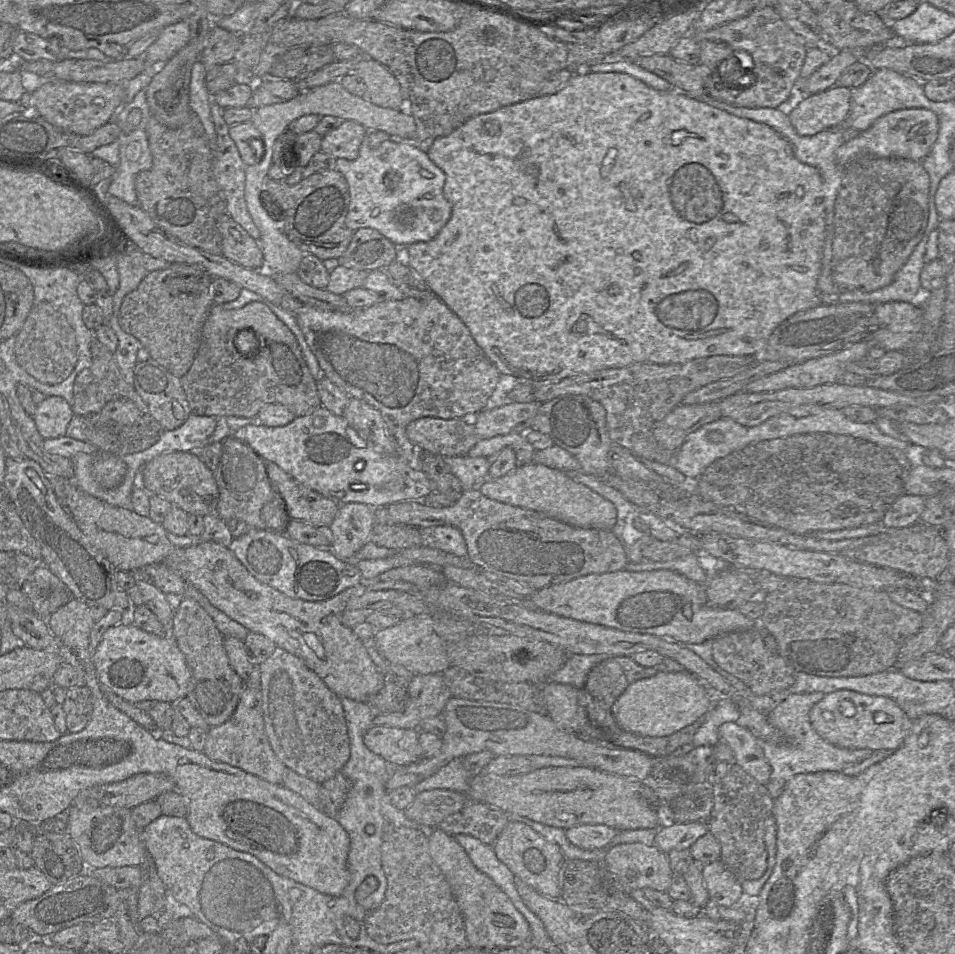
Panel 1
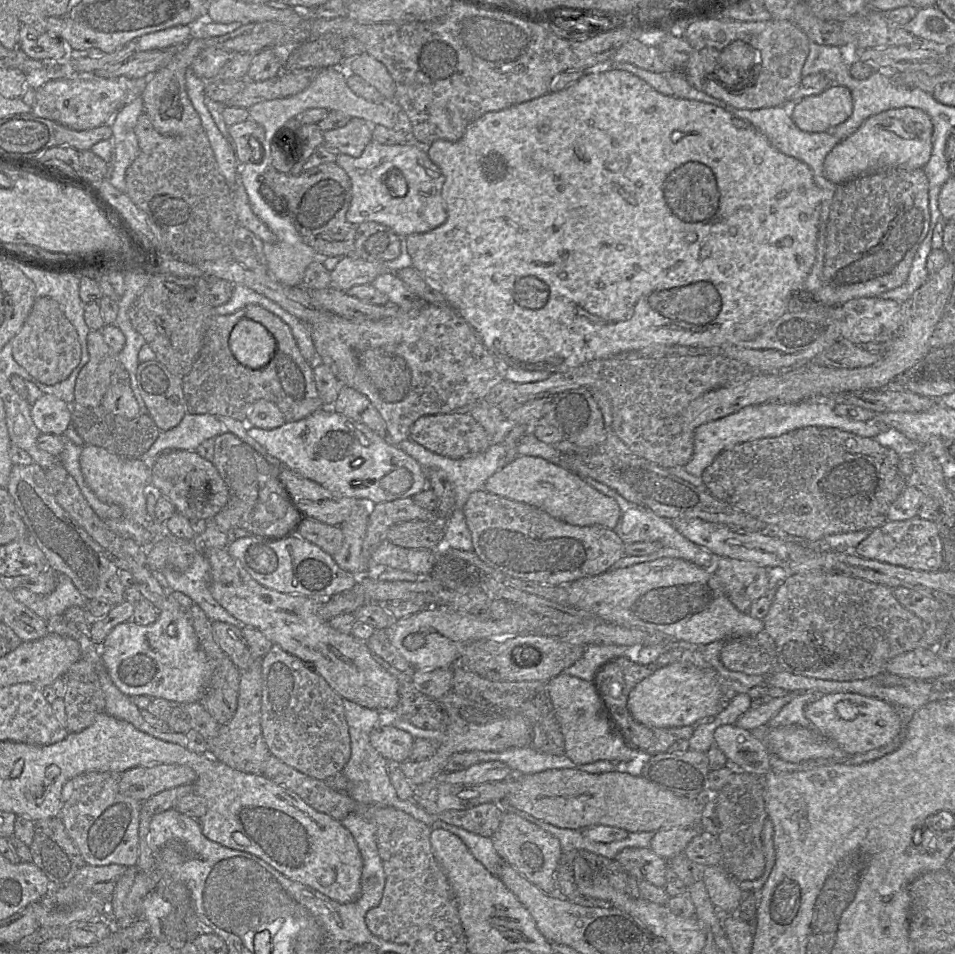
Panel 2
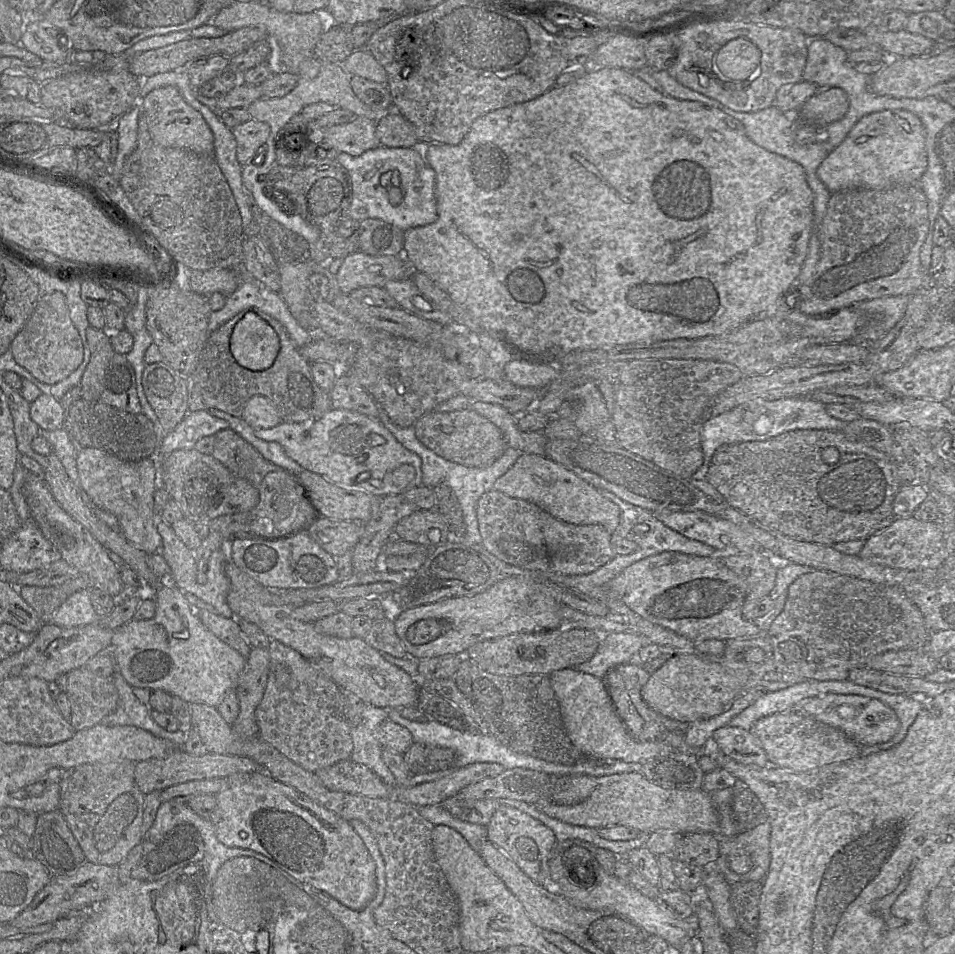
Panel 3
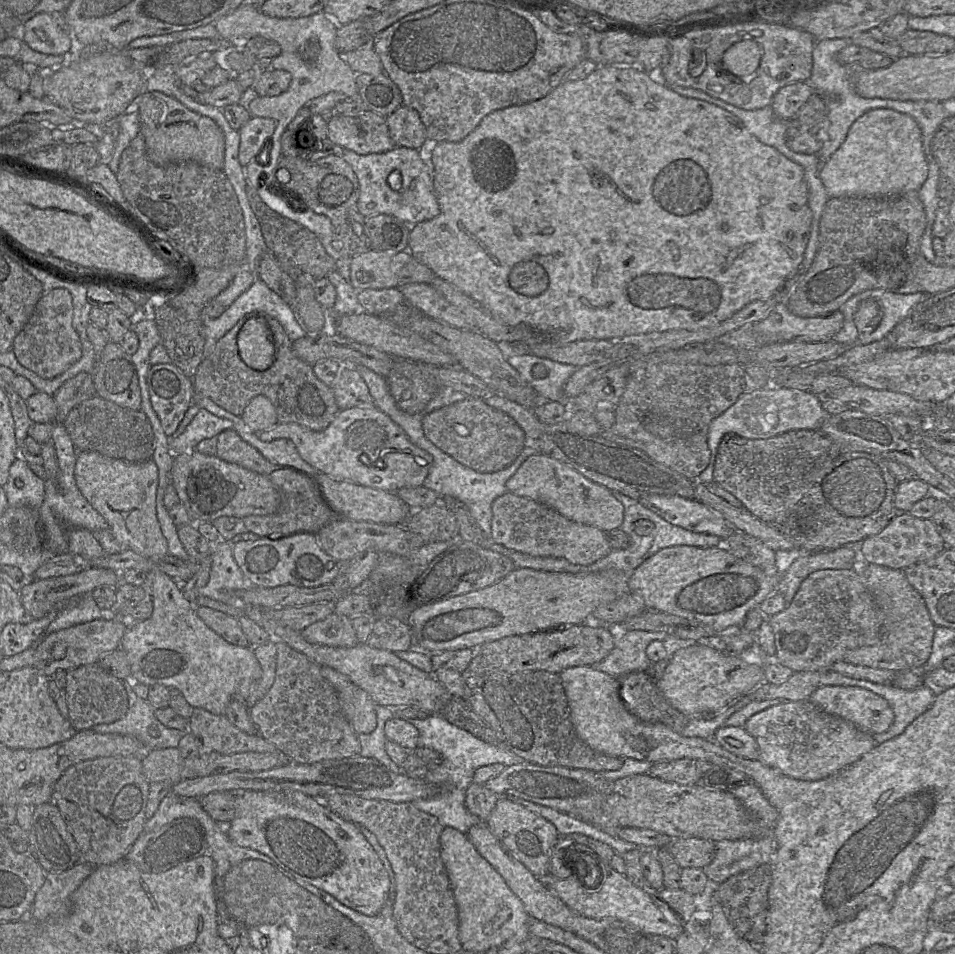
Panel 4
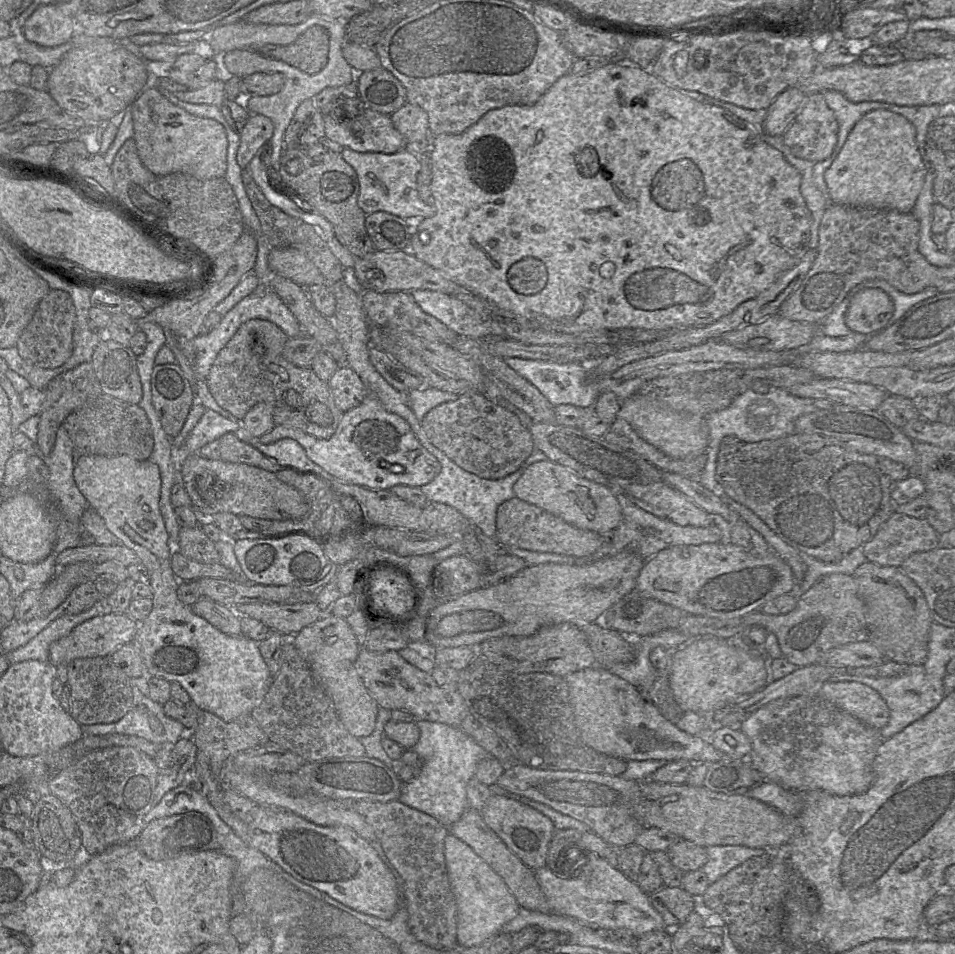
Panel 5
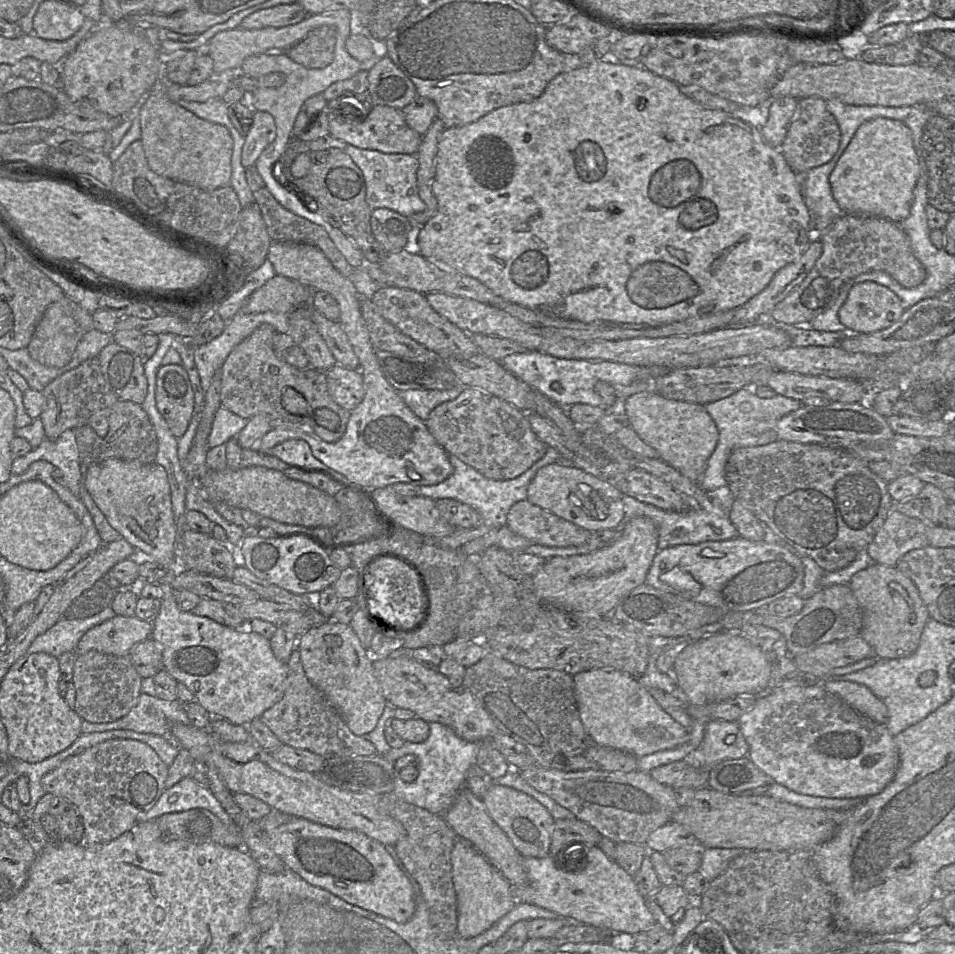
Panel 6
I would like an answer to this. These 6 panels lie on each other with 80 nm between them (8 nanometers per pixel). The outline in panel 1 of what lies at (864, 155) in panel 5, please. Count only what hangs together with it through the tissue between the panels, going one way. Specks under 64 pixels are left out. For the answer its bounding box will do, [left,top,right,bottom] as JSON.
[835,108,939,167]

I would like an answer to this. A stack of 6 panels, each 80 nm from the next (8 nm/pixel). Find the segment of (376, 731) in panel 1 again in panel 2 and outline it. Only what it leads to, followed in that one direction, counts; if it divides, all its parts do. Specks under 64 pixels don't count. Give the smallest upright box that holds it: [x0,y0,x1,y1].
[369,720,415,764]

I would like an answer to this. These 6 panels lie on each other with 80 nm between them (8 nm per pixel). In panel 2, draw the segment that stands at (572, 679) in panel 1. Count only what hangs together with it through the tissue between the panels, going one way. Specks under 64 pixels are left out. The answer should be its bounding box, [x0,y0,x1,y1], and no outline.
[563,645,643,681]

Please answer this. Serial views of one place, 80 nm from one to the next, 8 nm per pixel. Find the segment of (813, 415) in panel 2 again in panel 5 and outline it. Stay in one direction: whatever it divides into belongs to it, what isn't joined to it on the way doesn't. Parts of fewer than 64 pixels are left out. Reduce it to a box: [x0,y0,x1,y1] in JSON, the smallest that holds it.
[697,387,815,498]

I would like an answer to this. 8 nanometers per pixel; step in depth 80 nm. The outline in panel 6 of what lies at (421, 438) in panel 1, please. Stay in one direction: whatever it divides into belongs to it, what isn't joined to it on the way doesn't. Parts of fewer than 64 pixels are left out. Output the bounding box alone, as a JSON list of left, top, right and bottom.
[424,387,547,481]

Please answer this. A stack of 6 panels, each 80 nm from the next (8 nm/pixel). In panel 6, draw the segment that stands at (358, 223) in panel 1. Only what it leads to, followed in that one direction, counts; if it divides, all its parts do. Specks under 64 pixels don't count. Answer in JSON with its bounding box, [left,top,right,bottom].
[343,144,427,217]

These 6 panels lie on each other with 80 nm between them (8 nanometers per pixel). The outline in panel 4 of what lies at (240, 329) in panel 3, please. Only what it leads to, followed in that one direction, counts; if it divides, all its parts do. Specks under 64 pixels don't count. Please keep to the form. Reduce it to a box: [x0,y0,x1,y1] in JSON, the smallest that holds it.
[237,315,276,371]

